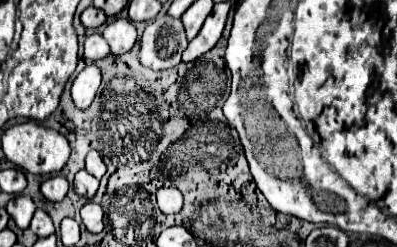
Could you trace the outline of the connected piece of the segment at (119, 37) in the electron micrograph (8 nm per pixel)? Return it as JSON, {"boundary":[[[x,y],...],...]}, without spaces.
{"boundary":[[[116,19],[102,29],[102,37],[110,45],[112,55],[128,53],[136,43],[136,27],[128,19]]]}

